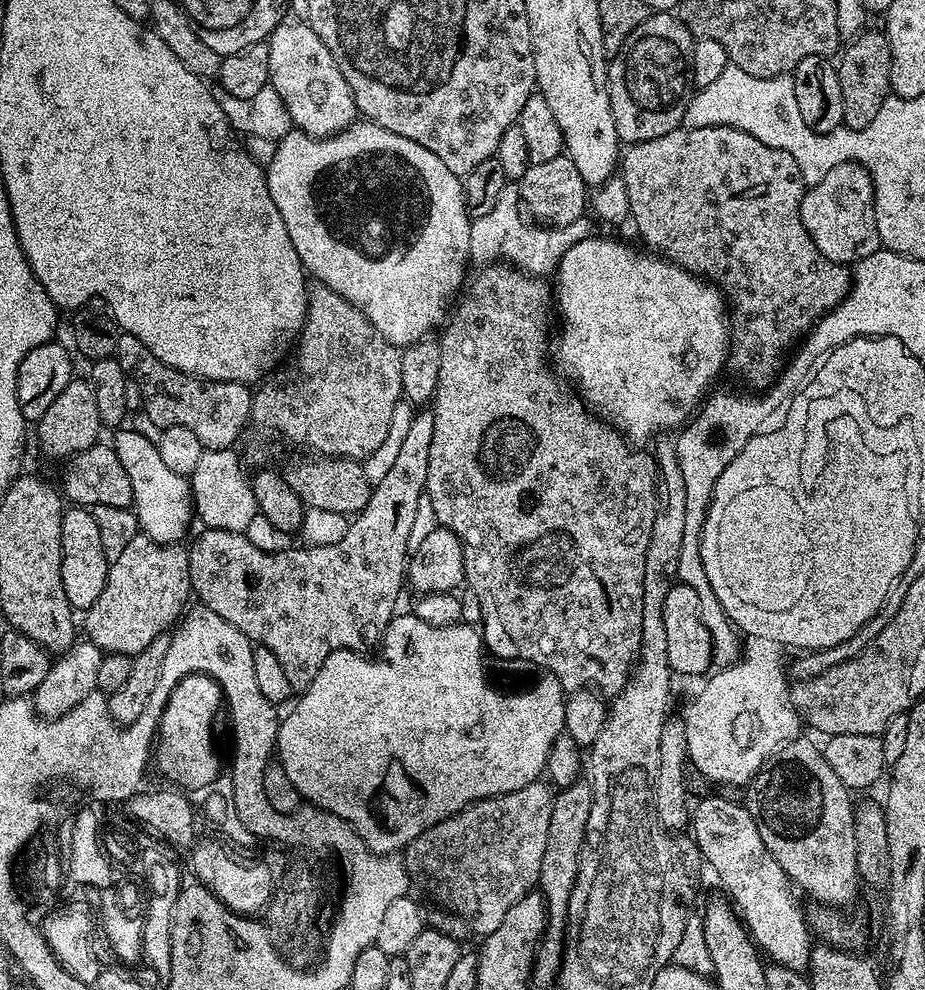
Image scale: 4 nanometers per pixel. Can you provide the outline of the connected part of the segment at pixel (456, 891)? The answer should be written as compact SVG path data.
M537 782L522 786L522 790L477 800L475 804L470 804L460 812L447 816L442 822L430 826L403 849L409 881L415 887L417 884L418 887L425 888L440 906L460 916L473 933L477 932L477 937L488 936L498 930L502 918L506 918L506 910L510 910L510 906L514 906L518 898L537 887L542 854L546 854L553 795L553 789L547 783Z

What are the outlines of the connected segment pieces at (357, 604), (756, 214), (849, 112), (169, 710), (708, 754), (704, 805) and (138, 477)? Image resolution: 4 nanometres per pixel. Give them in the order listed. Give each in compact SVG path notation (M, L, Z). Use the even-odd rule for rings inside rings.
M431 410L417 411L386 478L374 484L368 505L355 513L346 535L334 542L334 546L288 546L279 552L263 552L251 544L243 532L207 527L190 544L188 573L195 599L257 645L274 650L274 658L278 658L293 690L308 688L310 682L314 682L314 674L322 670L322 662L326 662L332 652L355 649L359 636L383 637L392 617L397 615L396 603L400 600L400 587L406 584L406 565L410 559L410 530L414 530L418 502L425 495L430 442L434 442L434 414Z
M681 126L670 134L662 134L662 138L627 145L623 149L622 159L618 164L618 176L625 184L631 223L636 223L641 238L652 247L649 249L653 253L659 254L663 259L672 261L679 268L684 268L693 276L699 276L720 289L726 301L727 315L730 317L730 368L733 368L746 383L753 384L756 387L753 389L771 388L776 377L780 375L789 353L797 347L799 341L812 331L813 326L831 308L836 308L847 298L848 291L852 289L851 271L845 265L827 260L818 250L818 246L814 246L810 234L806 234L806 226L802 226L800 203L806 191L806 182L798 170L798 162L794 162L794 158L790 158L790 154L786 154L774 146L766 146L762 142L758 142L758 138L737 128L730 126L706 126L705 128Z
M865 30L849 44L852 45L848 49L845 47L839 53L841 56L836 64L836 73L838 82L842 82L843 127L859 130L870 126L870 122L874 122L878 110L882 110L882 102L892 92L890 82L892 55L888 37L880 30L876 30L876 32Z
M188 674L175 684L157 724L154 766L157 766L161 777L177 787L197 784L203 790L215 780L220 760L214 748L212 724L223 700L221 687L207 674Z
M750 636L743 641L742 655L736 663L713 671L703 681L704 689L693 698L688 713L683 713L682 719L686 726L686 746L691 767L697 768L706 779L716 784L747 785L783 744L801 735L802 717L792 703L792 690L784 687L784 671L780 662L776 644Z
M708 796L691 809L690 835L700 848L703 863L707 867L709 864L724 883L731 903L763 955L771 963L804 972L814 947L806 912L804 916L796 901L792 881L782 866L774 862L770 850L766 850L766 842L762 842L762 834L758 834L758 826L747 807L720 796Z
M117 429L112 447L118 455L126 476L130 479L132 500L141 533L159 544L174 544L183 541L190 520L194 518L194 501L191 483L187 477L174 473L162 461L156 444L142 437L137 431Z

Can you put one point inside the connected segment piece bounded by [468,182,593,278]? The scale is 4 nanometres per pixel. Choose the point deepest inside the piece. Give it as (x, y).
(501, 235)

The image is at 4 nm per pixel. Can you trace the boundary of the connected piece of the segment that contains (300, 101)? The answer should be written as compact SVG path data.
M282 22L268 37L268 82L270 87L282 98L289 112L291 123L307 136L335 136L357 123L358 113L346 78L334 62L334 54L312 32L306 22L288 24Z

